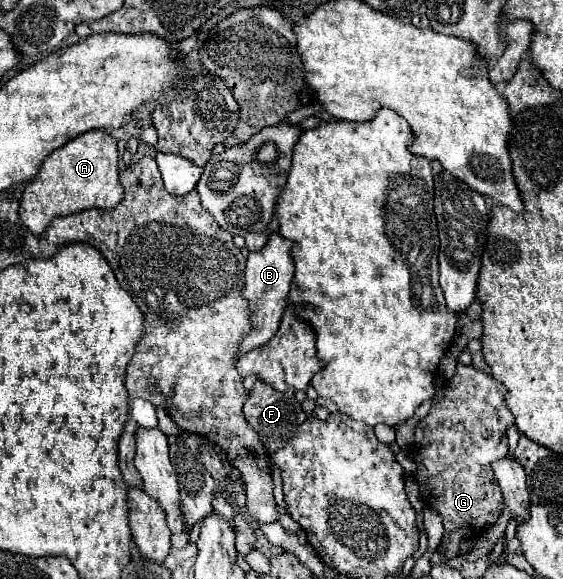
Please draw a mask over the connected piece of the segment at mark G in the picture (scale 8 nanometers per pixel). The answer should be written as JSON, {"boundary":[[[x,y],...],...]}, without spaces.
{"boundary":[[[457,364],[455,376],[447,382],[445,396],[441,400],[433,400],[429,414],[417,424],[415,428],[415,442],[413,442],[413,456],[415,456],[415,480],[419,484],[421,496],[427,506],[435,506],[435,510],[443,516],[443,540],[439,544],[441,554],[451,560],[459,556],[459,544],[463,538],[477,536],[481,530],[493,526],[503,510],[501,490],[495,482],[495,474],[491,462],[501,460],[507,456],[507,428],[513,426],[513,414],[505,404],[505,386],[499,384],[493,376],[477,370],[475,366]]]}

